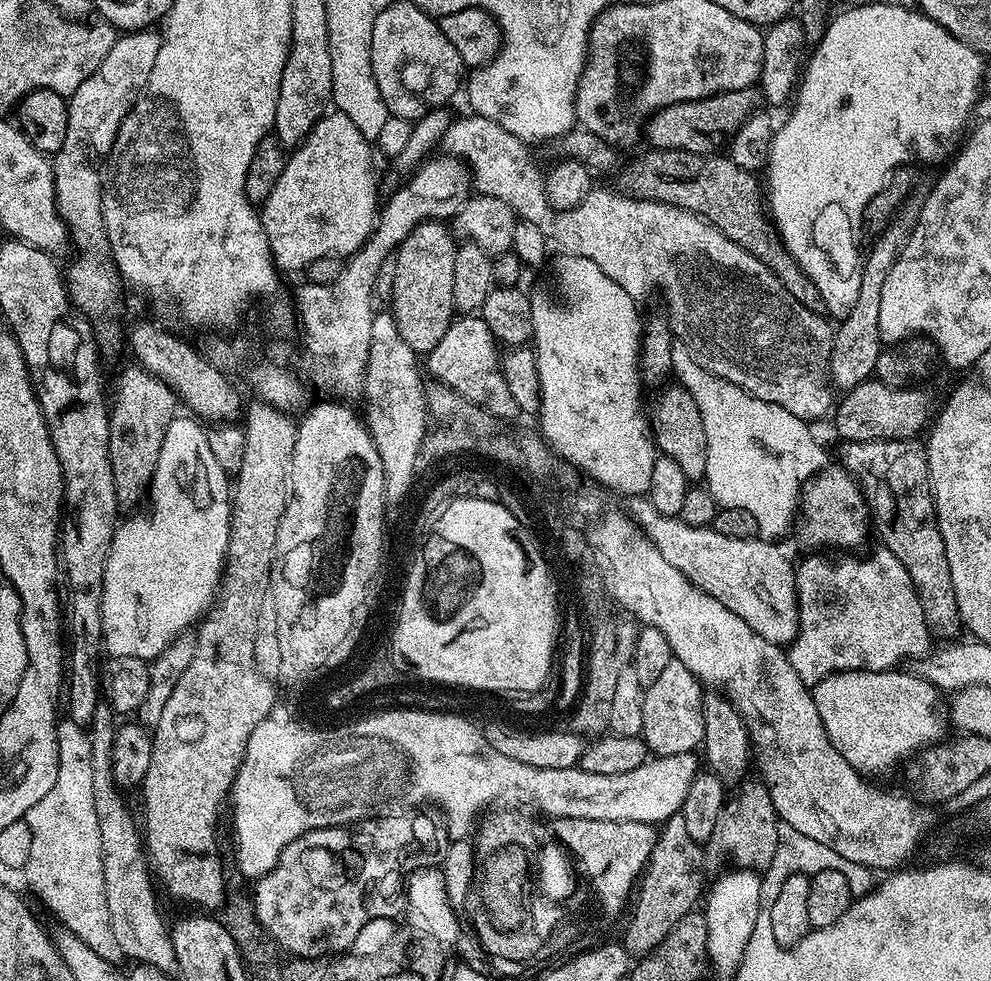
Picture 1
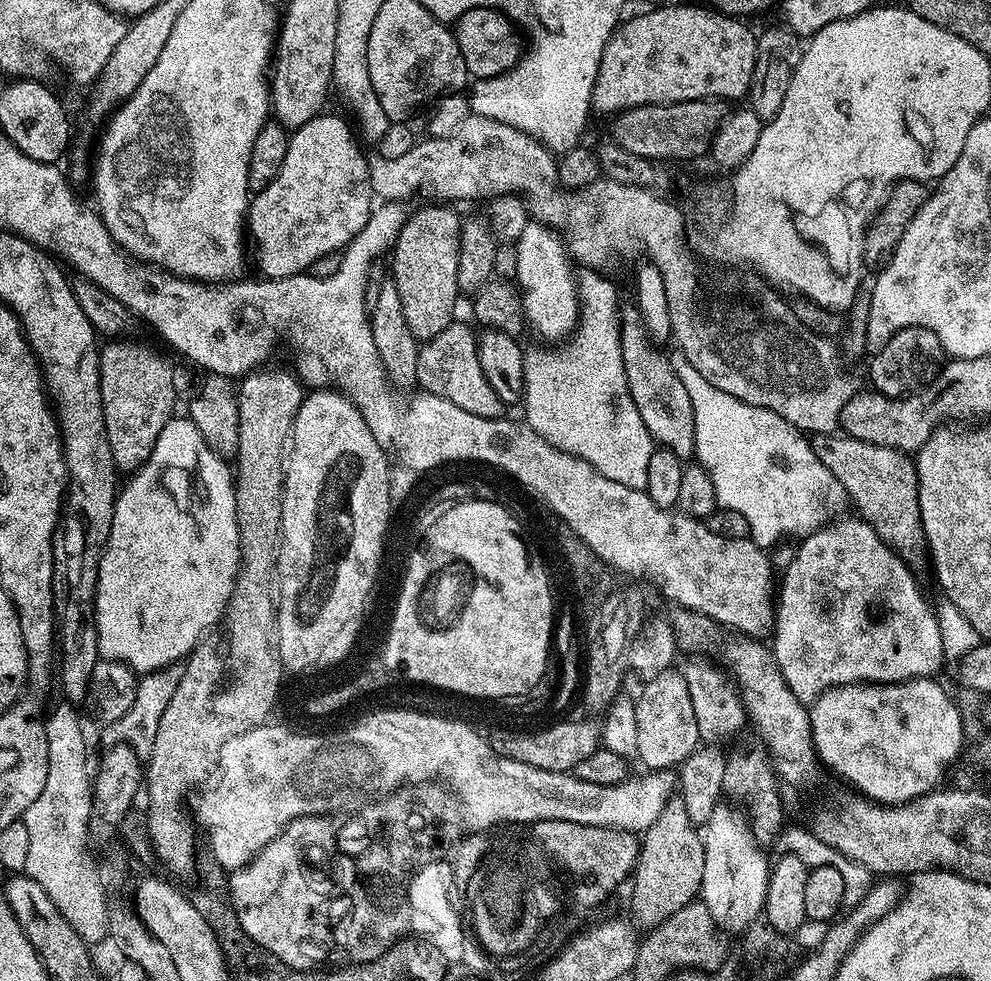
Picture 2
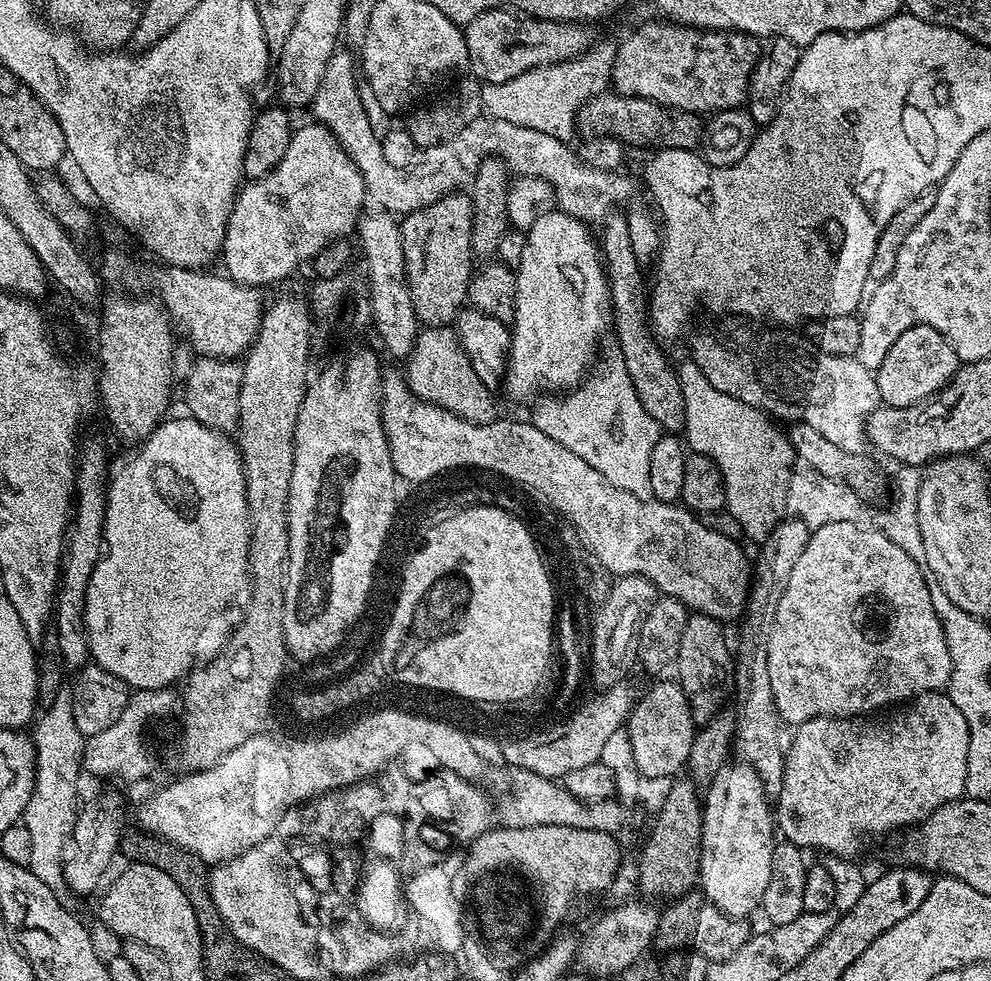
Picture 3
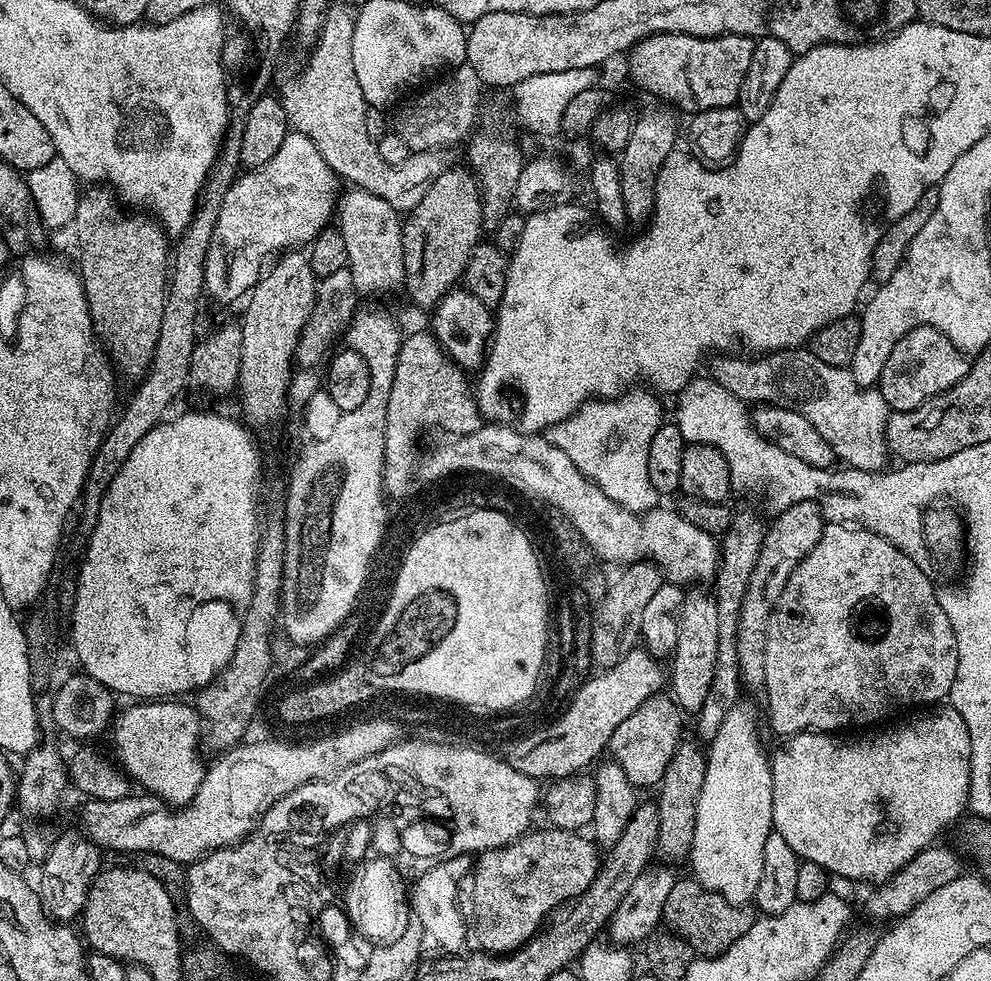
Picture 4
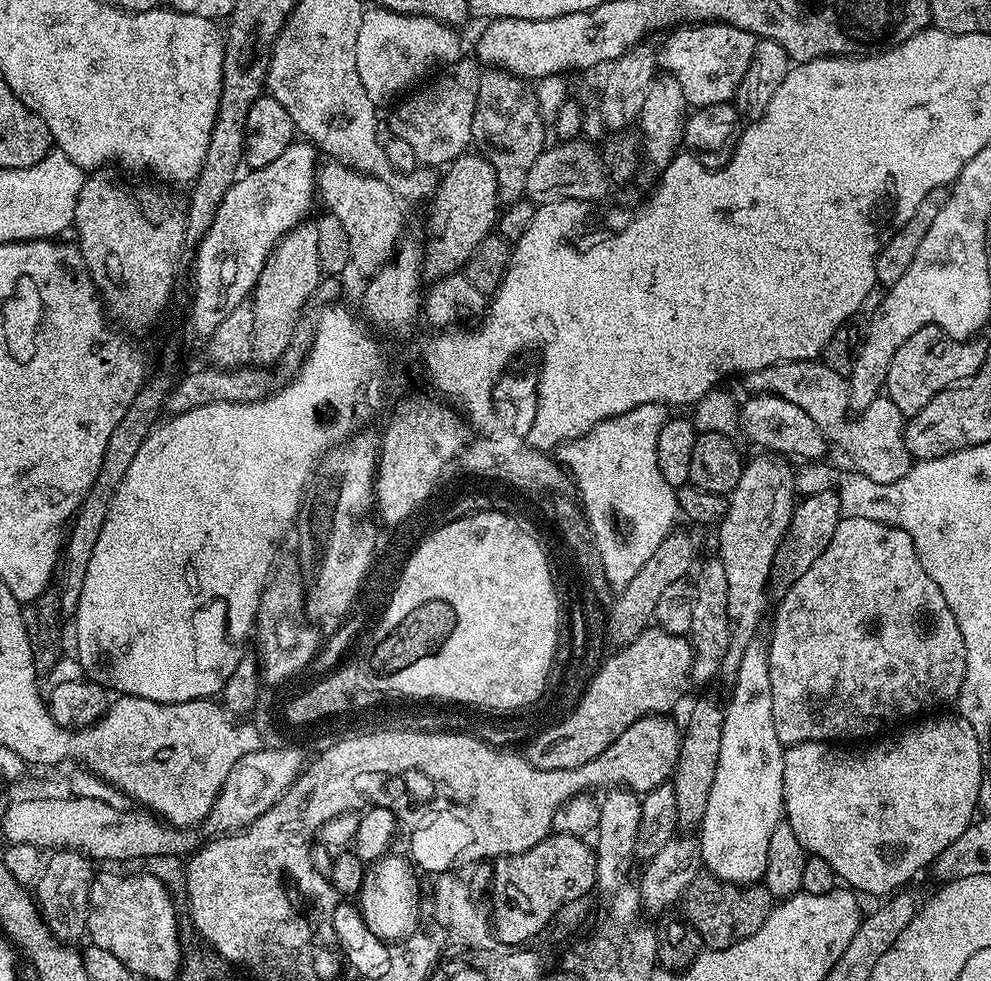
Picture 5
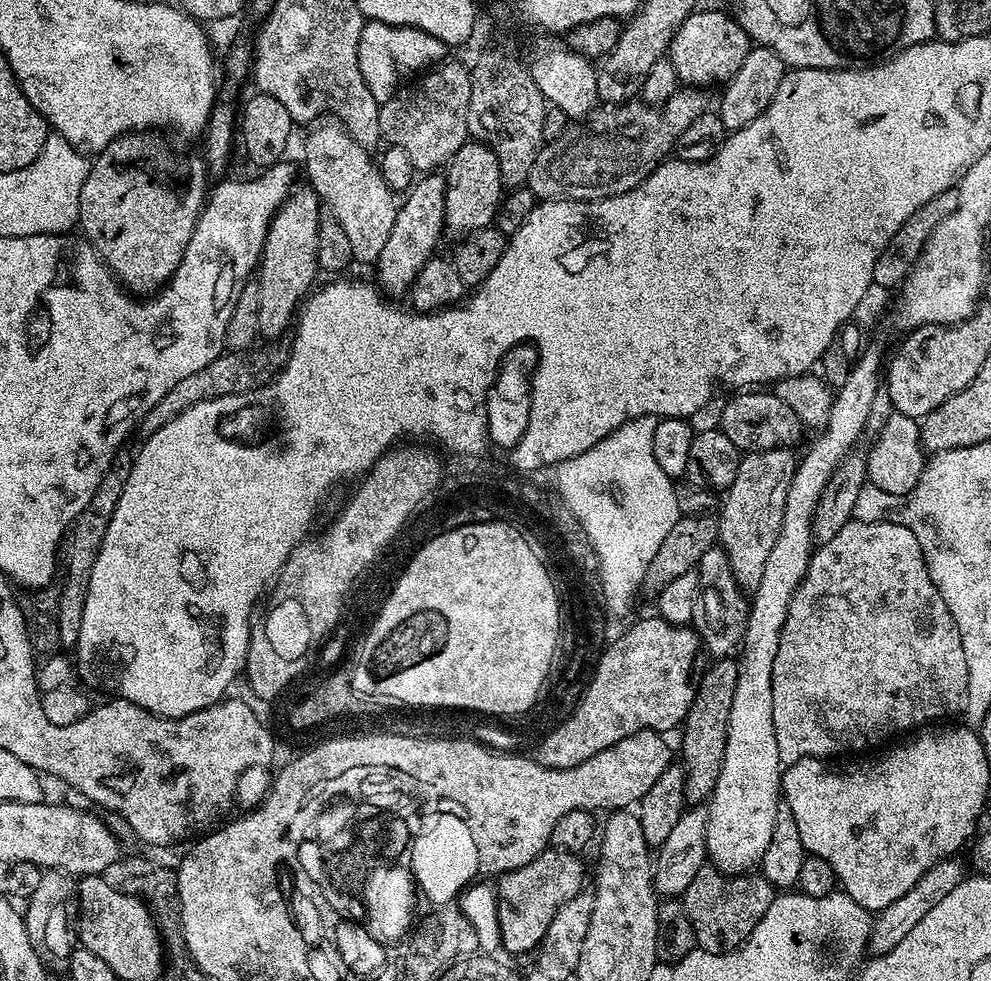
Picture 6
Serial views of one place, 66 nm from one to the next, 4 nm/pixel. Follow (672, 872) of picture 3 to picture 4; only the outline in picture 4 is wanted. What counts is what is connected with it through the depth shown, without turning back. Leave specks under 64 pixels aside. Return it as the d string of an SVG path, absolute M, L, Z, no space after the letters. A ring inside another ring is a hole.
M682 742L676 748L674 758L666 770L664 779L658 785L658 842L657 853L668 860L680 860L689 855L694 842L694 824L698 814L698 802L702 794L702 782L706 778L708 758L705 749L699 743Z

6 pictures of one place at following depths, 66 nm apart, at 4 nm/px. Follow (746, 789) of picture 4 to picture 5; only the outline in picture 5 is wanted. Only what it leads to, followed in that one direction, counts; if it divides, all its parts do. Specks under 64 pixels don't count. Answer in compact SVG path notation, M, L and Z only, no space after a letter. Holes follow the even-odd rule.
M754 638L742 654L742 666L730 681L732 697L723 705L722 738L718 764L708 791L704 812L699 813L698 855L707 875L729 886L752 886L763 881L770 834L782 823L782 762L785 745L774 734L768 646Z

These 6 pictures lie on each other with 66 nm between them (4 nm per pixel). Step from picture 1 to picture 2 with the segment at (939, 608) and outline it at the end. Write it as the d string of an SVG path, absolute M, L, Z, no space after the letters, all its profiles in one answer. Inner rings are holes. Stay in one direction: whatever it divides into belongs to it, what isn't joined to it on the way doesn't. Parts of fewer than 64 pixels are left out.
M816 434L811 437L812 449L814 454L818 454L818 458L822 462L822 466L826 466L826 470L830 476L833 476L836 483L840 484L848 491L849 501L854 505L856 503L856 508L859 515L862 517L865 524L869 524L872 529L882 537L884 541L887 542L889 548L908 565L909 568L913 570L920 570L924 562L929 559L930 551L928 549L928 542L924 536L924 527L920 521L920 482L918 480L918 474L916 473L916 461L913 459L909 453L899 452L893 448L887 448L886 446L874 446L873 444L864 444L860 440L855 440L852 436L847 434Z

